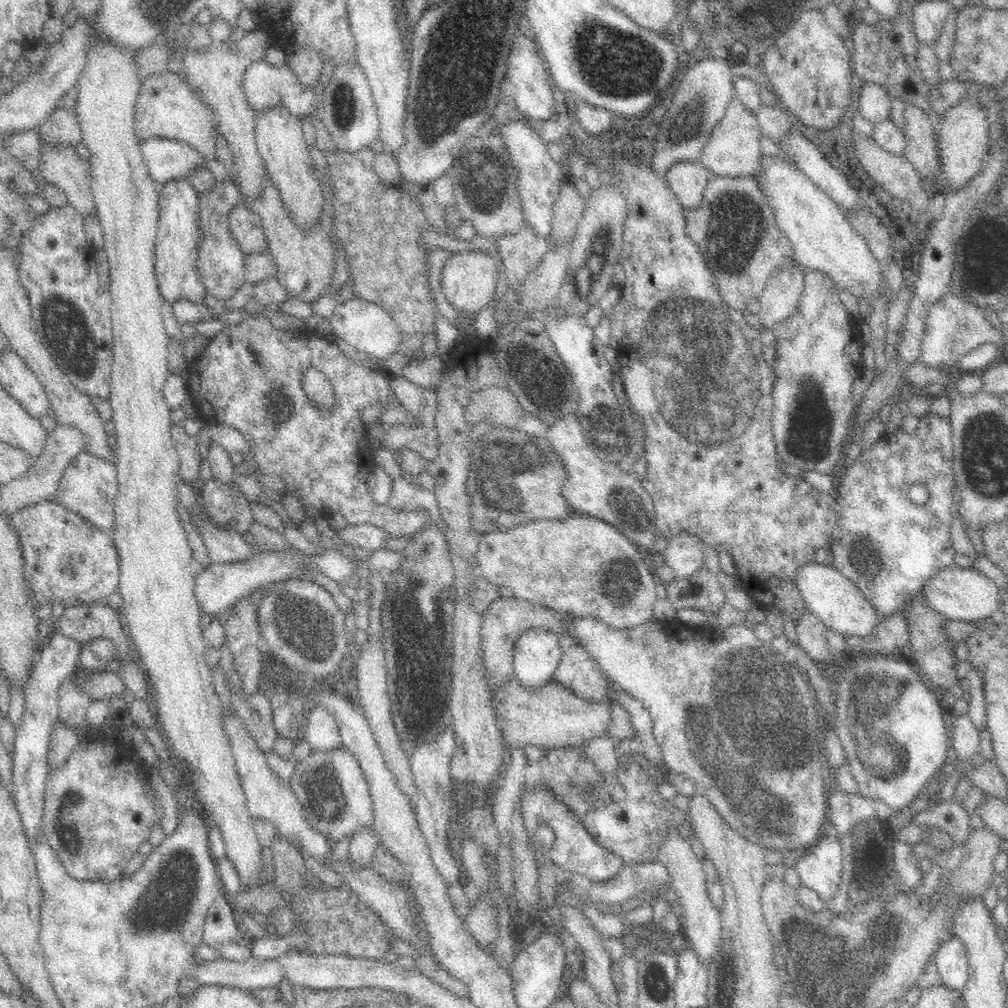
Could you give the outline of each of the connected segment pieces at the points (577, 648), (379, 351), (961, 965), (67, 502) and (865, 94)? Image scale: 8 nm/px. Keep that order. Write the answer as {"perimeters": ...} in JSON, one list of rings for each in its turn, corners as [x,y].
{"perimeters":[[[[571,636],[559,639],[561,659],[552,680],[584,702],[602,704],[613,687],[598,663]]],[[[352,297],[335,306],[335,310],[327,318],[330,322],[334,338],[340,338],[344,344],[356,348],[358,352],[367,354],[372,358],[384,361],[397,352],[400,335],[392,317],[381,307],[373,302]]],[[[956,936],[935,957],[942,983],[962,991],[967,983],[969,962],[966,946]]],[[[82,452],[64,472],[56,497],[68,510],[78,513],[85,521],[110,534],[117,488],[117,469]]],[[[860,81],[857,90],[857,115],[872,126],[889,118],[889,102],[892,96],[885,88],[872,81]]]]}

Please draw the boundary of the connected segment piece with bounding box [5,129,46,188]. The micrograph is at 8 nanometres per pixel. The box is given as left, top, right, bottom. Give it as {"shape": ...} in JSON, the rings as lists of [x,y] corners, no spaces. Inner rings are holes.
{"shape":[[[35,129],[13,133],[5,142],[6,150],[34,173],[42,188],[46,186],[37,169],[39,161],[39,135]]]}

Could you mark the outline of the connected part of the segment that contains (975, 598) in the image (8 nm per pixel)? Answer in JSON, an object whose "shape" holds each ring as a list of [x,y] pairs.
{"shape":[[[956,565],[935,574],[920,589],[919,594],[927,608],[948,622],[982,622],[1001,609],[1002,594],[992,579],[974,568],[960,568]]]}

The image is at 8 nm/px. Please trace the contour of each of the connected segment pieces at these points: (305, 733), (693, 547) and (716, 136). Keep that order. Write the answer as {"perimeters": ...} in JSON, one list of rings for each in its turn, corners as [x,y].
{"perimeters":[[[[313,707],[306,713],[301,726],[301,739],[311,751],[330,751],[340,746],[336,721],[322,707]]],[[[686,531],[668,540],[668,546],[663,553],[665,563],[671,568],[674,581],[687,582],[704,565],[702,552],[705,545],[698,538]]],[[[732,95],[728,99],[722,118],[719,118],[719,123],[713,128],[712,134],[699,156],[699,161],[716,178],[736,180],[741,177],[753,176],[754,171],[759,168],[762,156],[760,152],[761,138],[763,138],[763,134],[754,113],[744,108],[738,97]]]]}

